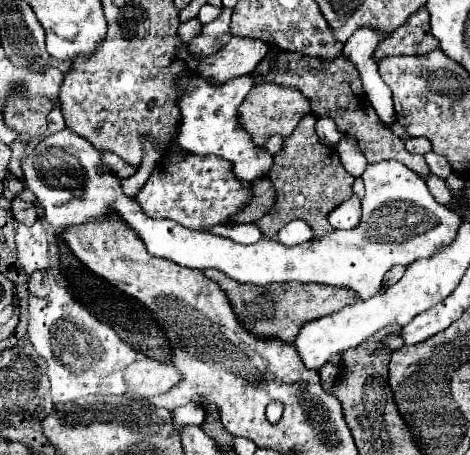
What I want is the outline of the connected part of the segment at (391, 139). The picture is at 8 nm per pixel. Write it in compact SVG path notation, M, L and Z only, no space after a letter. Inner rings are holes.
M286 53L286 57L282 57L282 61L278 61L278 65L274 65L274 69L270 69L270 73L266 77L260 77L256 83L262 83L262 81L298 87L302 91L302 95L306 95L310 99L314 115L318 115L318 117L328 115L336 121L342 135L346 135L346 137L354 135L360 151L364 147L364 155L366 155L368 163L393 159L404 163L408 169L416 171L420 177L430 175L430 169L428 169L424 157L416 153L408 153L404 143L380 121L374 107L370 107L370 103L360 105L360 93L364 93L360 77L354 71L354 65L350 65L350 61L346 61L342 55L334 61L322 61L318 57ZM346 95L352 95L358 99L348 99Z

